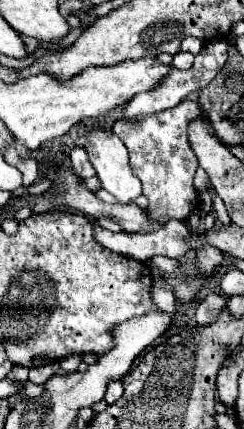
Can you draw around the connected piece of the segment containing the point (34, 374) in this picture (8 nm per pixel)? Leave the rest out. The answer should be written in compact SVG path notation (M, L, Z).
M51 364L51 366L41 366L41 368L31 368L29 370L29 382L33 384L45 384L51 376L55 376L61 370L59 364Z

